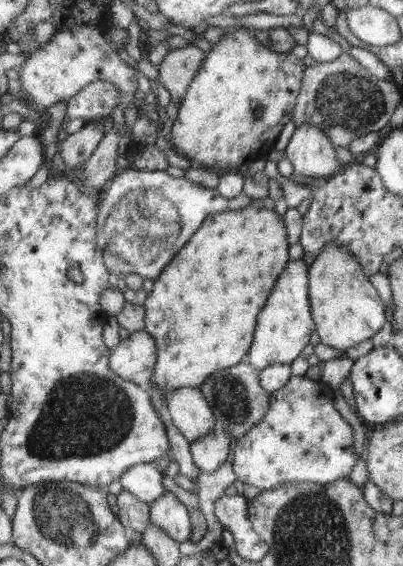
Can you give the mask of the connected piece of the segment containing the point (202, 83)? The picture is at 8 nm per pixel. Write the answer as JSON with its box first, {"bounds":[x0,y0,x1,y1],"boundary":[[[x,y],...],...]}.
{"bounds":[170,27,305,169],"boundary":[[[245,27],[230,28],[226,35],[205,54],[197,74],[178,109],[170,135],[171,145],[194,165],[208,169],[241,166],[258,157],[266,158],[275,147],[282,128],[293,117],[305,65],[303,59],[292,52],[278,53],[256,40],[254,33]]]}

